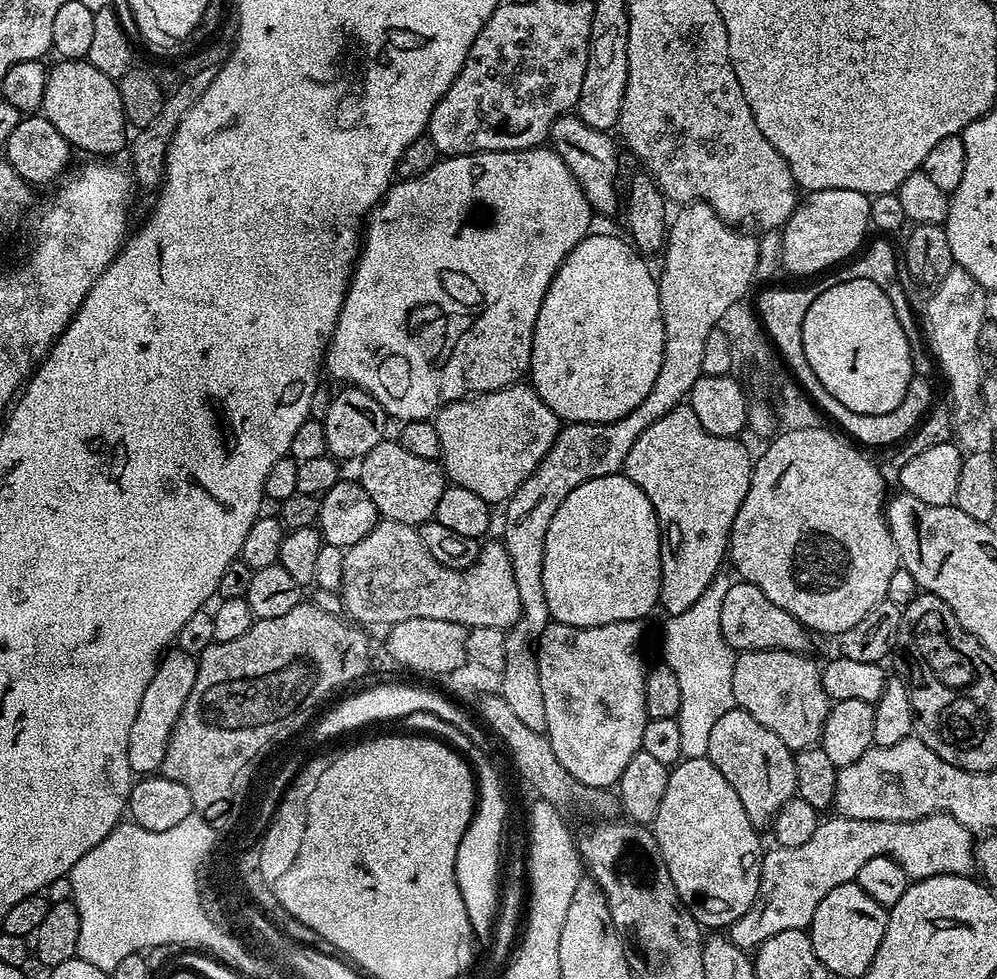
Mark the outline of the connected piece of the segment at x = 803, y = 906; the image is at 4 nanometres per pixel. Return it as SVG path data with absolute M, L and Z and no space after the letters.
M936 812L921 820L902 820L900 822L882 822L881 820L851 820L845 816L833 815L833 820L821 819L817 823L814 835L802 842L802 846L779 846L765 851L762 870L760 871L760 889L754 898L754 906L738 918L738 922L729 924L726 929L728 939L734 942L734 946L745 950L755 950L760 947L766 938L774 938L774 934L782 934L782 930L807 929L814 918L814 910L830 890L838 882L855 881L858 870L862 870L865 862L870 858L888 856L908 875L909 881L930 878L938 874L955 874L955 876L967 876L974 868L974 836L962 822L958 822L952 816L944 812Z

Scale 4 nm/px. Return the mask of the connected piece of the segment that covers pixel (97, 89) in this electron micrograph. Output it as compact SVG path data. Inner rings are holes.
M60 60L56 65L48 68L46 78L46 94L40 103L42 114L66 138L66 142L72 145L73 149L89 152L87 155L92 158L112 158L115 152L122 153L130 140L130 125L124 118L122 110L122 98L120 97L120 86L117 81L112 80L102 70L98 70L87 60Z

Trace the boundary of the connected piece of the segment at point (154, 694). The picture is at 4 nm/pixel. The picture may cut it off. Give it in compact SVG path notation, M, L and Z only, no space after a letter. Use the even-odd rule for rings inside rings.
M179 650L165 651L159 657L154 678L150 678L146 694L142 694L142 706L138 706L138 718L134 718L134 726L130 726L128 757L133 773L160 772L162 762L166 758L166 746L170 742L172 728L182 714L182 706L186 706L186 698L190 698L190 690L194 690L197 663L197 657Z

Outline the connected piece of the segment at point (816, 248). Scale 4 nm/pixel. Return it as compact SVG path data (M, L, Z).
M818 190L808 192L805 197L797 203L780 232L780 268L812 278L815 272L851 261L861 251L864 235L870 232L872 223L872 201L858 190Z

